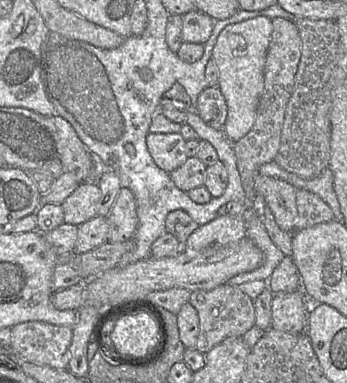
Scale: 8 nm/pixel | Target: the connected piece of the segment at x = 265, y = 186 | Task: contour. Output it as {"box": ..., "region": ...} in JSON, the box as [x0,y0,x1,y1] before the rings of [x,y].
{"box":[255,174,297,233],"region":[[[259,174],[255,179],[255,192],[262,195],[272,211],[277,225],[293,233],[297,217],[297,189],[287,181]]]}

